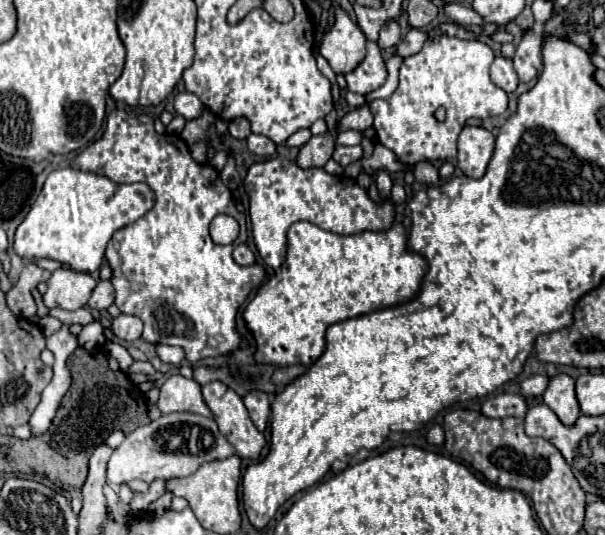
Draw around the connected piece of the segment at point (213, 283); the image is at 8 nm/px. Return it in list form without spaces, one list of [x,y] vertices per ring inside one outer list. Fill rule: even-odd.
[[[114,110],[108,114],[104,136],[84,148],[74,166],[86,172],[106,176],[114,182],[144,182],[156,194],[154,210],[146,212],[134,224],[118,230],[106,250],[108,264],[112,268],[112,286],[116,290],[116,306],[122,314],[138,316],[144,322],[142,338],[152,344],[180,346],[188,362],[198,362],[202,358],[214,358],[230,354],[238,348],[248,348],[248,342],[236,330],[236,314],[248,294],[258,288],[266,272],[262,266],[238,266],[232,260],[232,250],[236,244],[246,242],[248,238],[246,218],[240,214],[232,202],[230,190],[220,180],[220,174],[212,166],[194,162],[190,150],[182,136],[176,134],[156,134],[154,122],[150,116],[128,116],[124,110]],[[228,214],[234,216],[240,224],[240,236],[234,244],[220,246],[214,244],[208,234],[208,224],[214,216]]]

